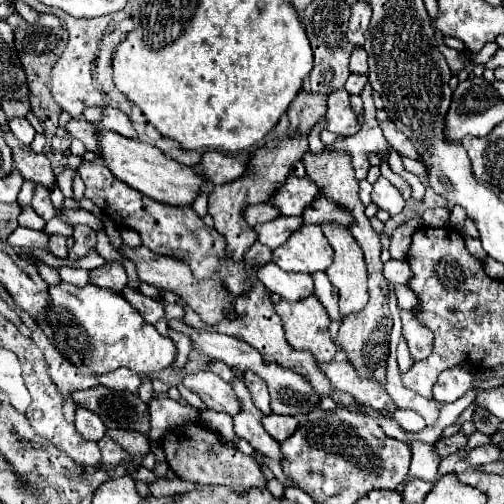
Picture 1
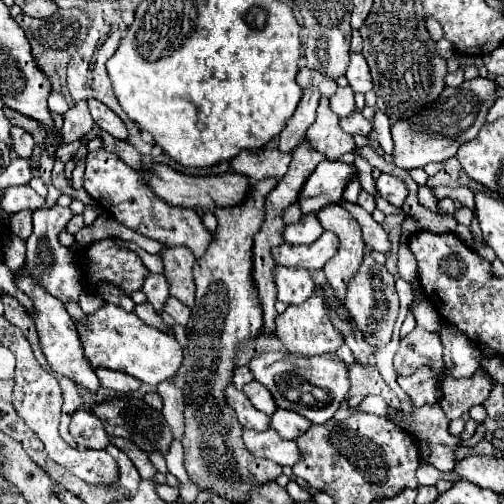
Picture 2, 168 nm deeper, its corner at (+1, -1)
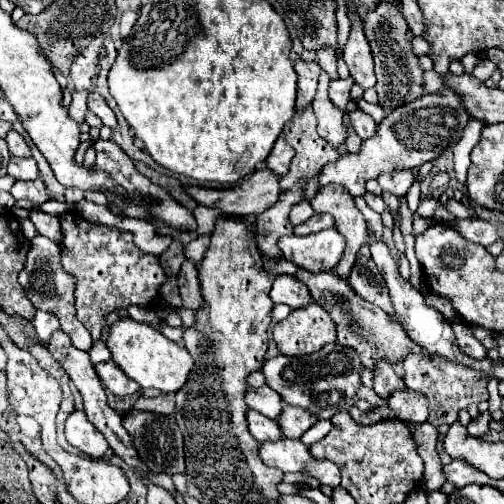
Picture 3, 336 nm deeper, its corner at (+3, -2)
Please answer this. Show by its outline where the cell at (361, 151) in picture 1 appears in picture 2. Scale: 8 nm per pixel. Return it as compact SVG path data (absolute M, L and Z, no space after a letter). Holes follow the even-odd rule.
M352 175L350 181L348 181L348 185L346 185L346 189L344 189L344 195L342 195L342 197L344 197L346 201L350 201L350 203L356 203L360 191L362 191L362 185L360 185L360 181L358 181L358 175Z

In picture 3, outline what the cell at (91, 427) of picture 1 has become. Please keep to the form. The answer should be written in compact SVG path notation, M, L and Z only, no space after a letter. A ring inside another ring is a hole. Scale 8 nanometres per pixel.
M74 410L66 420L66 440L88 458L104 458L108 448L106 438L88 422L84 410Z

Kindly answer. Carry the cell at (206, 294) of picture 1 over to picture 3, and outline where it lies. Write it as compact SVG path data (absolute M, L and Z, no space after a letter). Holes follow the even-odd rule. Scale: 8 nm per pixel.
M186 260L182 264L182 270L178 274L178 286L180 286L180 296L186 308L198 310L202 306L202 292L200 292L200 280L198 280L198 268Z

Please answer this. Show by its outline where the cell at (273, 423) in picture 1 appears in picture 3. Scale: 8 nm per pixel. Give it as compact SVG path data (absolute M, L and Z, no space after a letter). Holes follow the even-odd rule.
M284 406L282 414L278 416L278 424L286 438L300 438L316 422L318 422L316 414L296 406Z

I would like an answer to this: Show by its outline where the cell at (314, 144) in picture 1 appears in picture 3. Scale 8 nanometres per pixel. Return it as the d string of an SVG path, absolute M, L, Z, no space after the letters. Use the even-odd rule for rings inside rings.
M336 78L336 80L330 80L330 100L342 110L346 112L346 104L350 102L350 88L352 88L354 80L352 78Z

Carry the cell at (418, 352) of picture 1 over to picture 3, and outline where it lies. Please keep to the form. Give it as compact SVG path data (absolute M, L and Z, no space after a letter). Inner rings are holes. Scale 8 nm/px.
M406 356L402 368L404 368L406 386L428 398L428 422L434 426L454 424L462 408L488 400L488 390L486 390L488 380L484 380L480 372L472 372L472 368L464 368L460 364L452 364L436 356L432 356L432 360L420 360L420 356Z

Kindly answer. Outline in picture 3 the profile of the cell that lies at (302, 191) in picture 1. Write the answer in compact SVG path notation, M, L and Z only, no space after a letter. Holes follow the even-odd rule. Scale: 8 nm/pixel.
M442 88L434 94L424 94L412 100L410 104L392 110L378 124L376 134L362 142L360 152L348 152L340 156L336 162L326 164L320 174L320 186L340 184L348 188L352 196L364 196L366 180L378 178L380 172L388 172L388 168L414 168L438 158L448 146L460 140L468 120L470 116L468 112L464 112L464 108L460 108L460 96L456 96L454 92Z

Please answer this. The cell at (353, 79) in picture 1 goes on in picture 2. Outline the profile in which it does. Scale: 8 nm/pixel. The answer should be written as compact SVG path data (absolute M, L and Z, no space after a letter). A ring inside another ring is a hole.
M350 55L350 65L346 69L348 85L354 93L368 93L372 89L372 77L368 63L362 55Z

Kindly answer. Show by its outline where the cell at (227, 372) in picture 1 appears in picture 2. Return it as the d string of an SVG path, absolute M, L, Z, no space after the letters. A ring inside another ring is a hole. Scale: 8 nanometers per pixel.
M236 367L234 369L234 373L232 373L232 383L234 383L234 387L236 389L242 389L248 381L252 381L254 377L250 375L250 371L248 371L248 367Z

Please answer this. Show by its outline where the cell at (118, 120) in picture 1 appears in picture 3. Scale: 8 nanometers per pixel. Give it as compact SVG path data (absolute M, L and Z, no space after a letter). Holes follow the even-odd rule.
M96 92L88 94L88 110L92 110L106 126L116 128L116 116L114 116L114 112L110 110L110 106L106 104L106 100L100 94L96 94Z

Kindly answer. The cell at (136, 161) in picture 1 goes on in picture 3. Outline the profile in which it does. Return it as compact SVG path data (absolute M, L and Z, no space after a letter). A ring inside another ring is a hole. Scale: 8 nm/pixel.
M260 168L252 172L242 184L236 184L228 190L212 190L212 188L186 188L186 192L202 206L218 208L228 214L260 214L278 202L282 188L280 176L270 168Z

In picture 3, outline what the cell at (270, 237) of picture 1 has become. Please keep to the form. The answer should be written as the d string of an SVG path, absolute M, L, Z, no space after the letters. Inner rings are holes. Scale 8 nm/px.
M314 214L310 220L306 220L304 224L294 226L294 234L296 236L308 236L308 234L316 234L320 230L332 228L334 226L334 218L330 214Z

